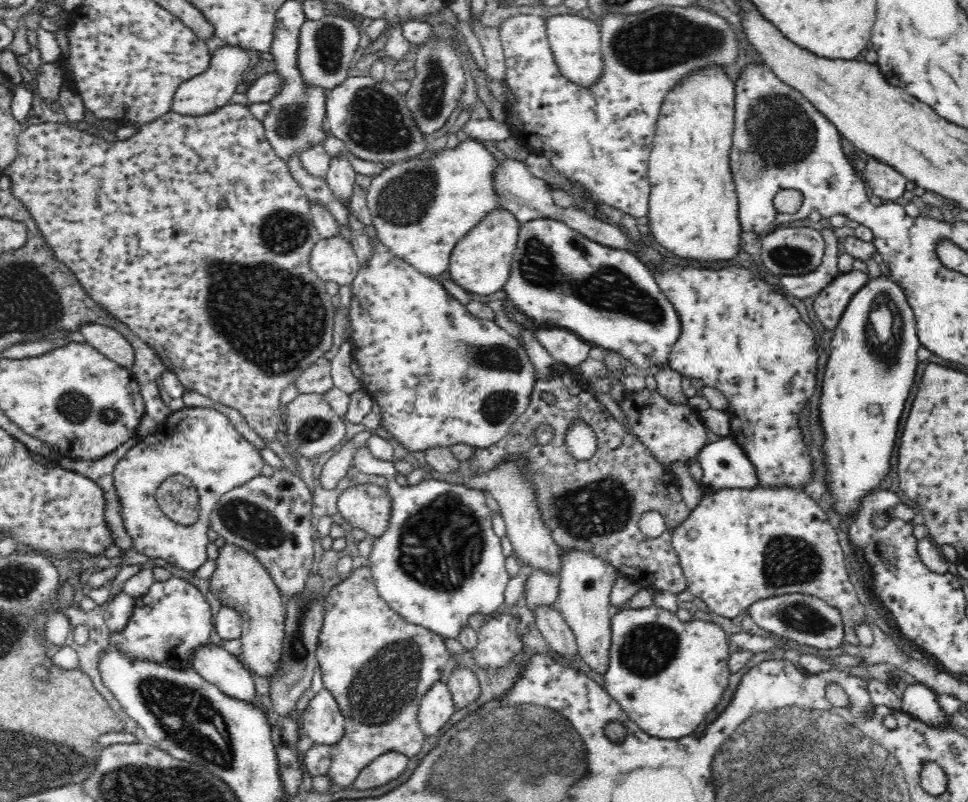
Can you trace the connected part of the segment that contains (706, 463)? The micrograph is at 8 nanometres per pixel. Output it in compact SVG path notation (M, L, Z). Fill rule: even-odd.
M730 436L706 444L694 461L700 464L704 471L700 483L714 490L757 486L756 471L752 463Z

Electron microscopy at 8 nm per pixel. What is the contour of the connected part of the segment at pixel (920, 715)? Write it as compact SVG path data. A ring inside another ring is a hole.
M909 685L904 690L901 711L919 719L930 727L952 726L947 715L938 706L937 695L926 686Z

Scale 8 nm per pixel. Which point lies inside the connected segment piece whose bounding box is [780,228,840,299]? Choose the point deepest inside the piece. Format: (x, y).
(808, 285)

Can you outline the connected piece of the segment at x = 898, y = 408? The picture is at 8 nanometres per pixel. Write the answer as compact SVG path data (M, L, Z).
M878 276L874 280L868 280L852 298L849 300L847 308L842 314L841 320L834 329L834 335L830 341L830 358L824 358L822 361L825 366L825 373L822 378L822 396L819 398L819 420L823 429L824 439L823 451L825 457L826 482L827 490L832 494L833 507L841 515L851 515L856 512L856 506L860 504L860 500L868 493L877 490L879 483L887 476L890 468L890 457L894 450L894 442L896 442L896 434L898 434L898 422L906 404L906 398L910 396L912 384L914 384L914 376L916 376L916 368L918 368L918 358L916 357L916 350L920 348L921 342L917 335L916 316L912 306L908 303L906 293L903 288L889 276Z

